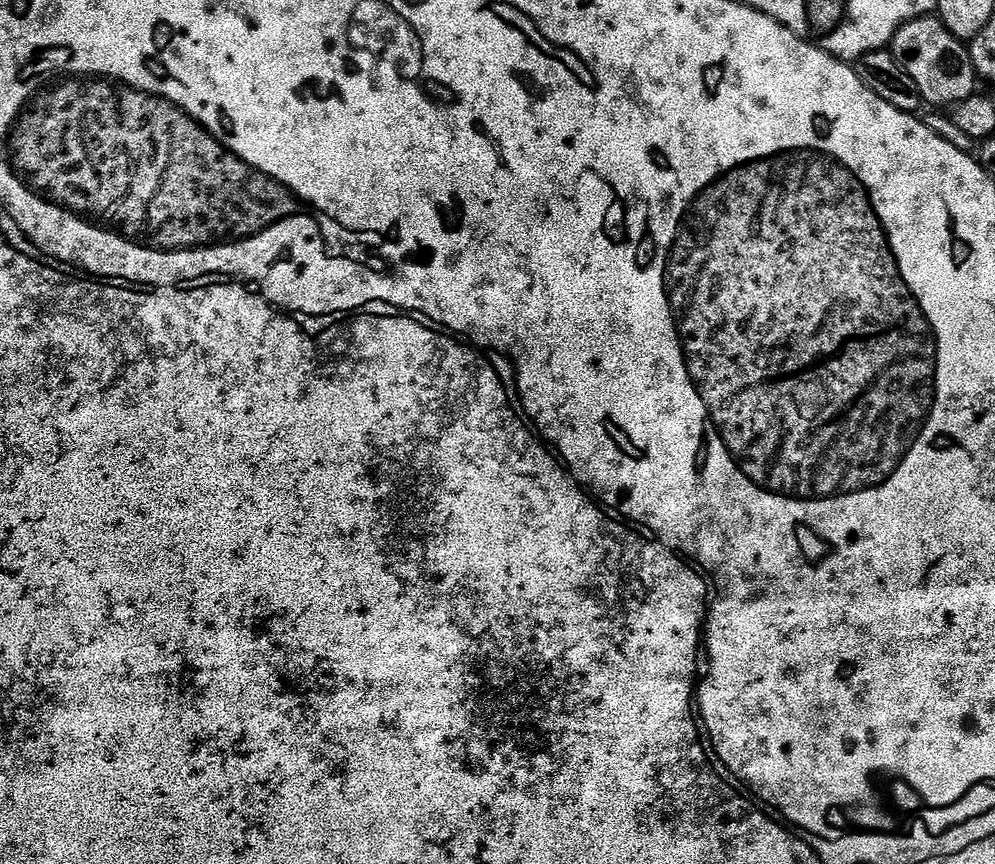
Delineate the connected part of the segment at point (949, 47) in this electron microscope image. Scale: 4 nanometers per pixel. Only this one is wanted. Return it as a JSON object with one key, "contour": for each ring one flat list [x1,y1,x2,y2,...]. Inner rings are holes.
{"contour":[[929,14,908,20,894,34,890,51,898,66,914,78,925,105,951,106,977,95,978,77,968,53,968,44,950,34,939,15]]}

